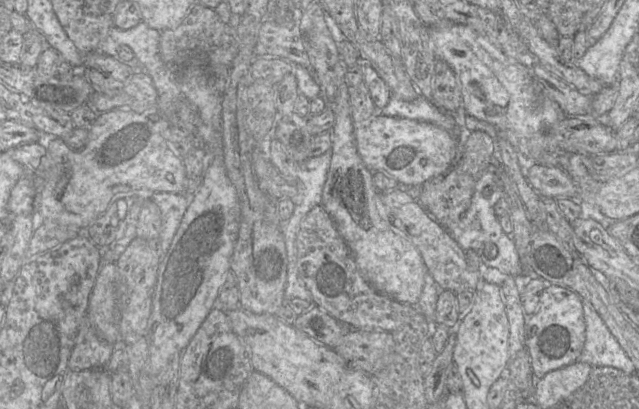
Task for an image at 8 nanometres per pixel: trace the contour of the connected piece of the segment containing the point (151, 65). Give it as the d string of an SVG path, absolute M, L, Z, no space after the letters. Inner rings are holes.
M141 21L139 24L128 30L121 30L112 26L105 39L95 51L112 57L117 57L118 48L121 45L129 46L134 54L134 58L141 63L143 70L151 77L158 93L158 109L165 117L166 110L169 108L170 103L182 97L182 94L177 82L177 70L173 70L163 62L160 56L159 43L160 32L156 29L150 28Z

